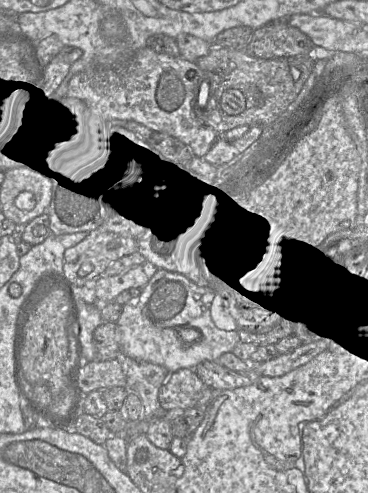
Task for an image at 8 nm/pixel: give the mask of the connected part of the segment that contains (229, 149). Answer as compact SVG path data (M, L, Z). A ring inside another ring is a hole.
M253 126L249 131L236 141L227 141L218 137L210 150L205 154L204 161L214 166L224 166L236 156L243 153L262 134L263 127Z

